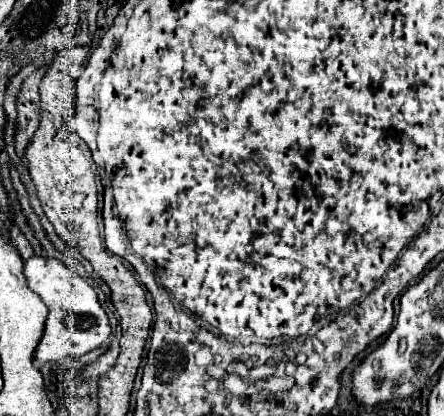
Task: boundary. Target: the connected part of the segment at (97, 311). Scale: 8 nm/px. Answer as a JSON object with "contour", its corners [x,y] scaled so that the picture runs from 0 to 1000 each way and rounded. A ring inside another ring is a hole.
{"contour":[[[72,618],[54,632],[54,666],[63,690],[90,709],[108,738],[99,810],[81,839],[81,863],[95,873],[140,868],[144,858],[185,858],[221,839],[248,810],[243,757],[225,738],[216,700],[162,647],[122,618]]]}

